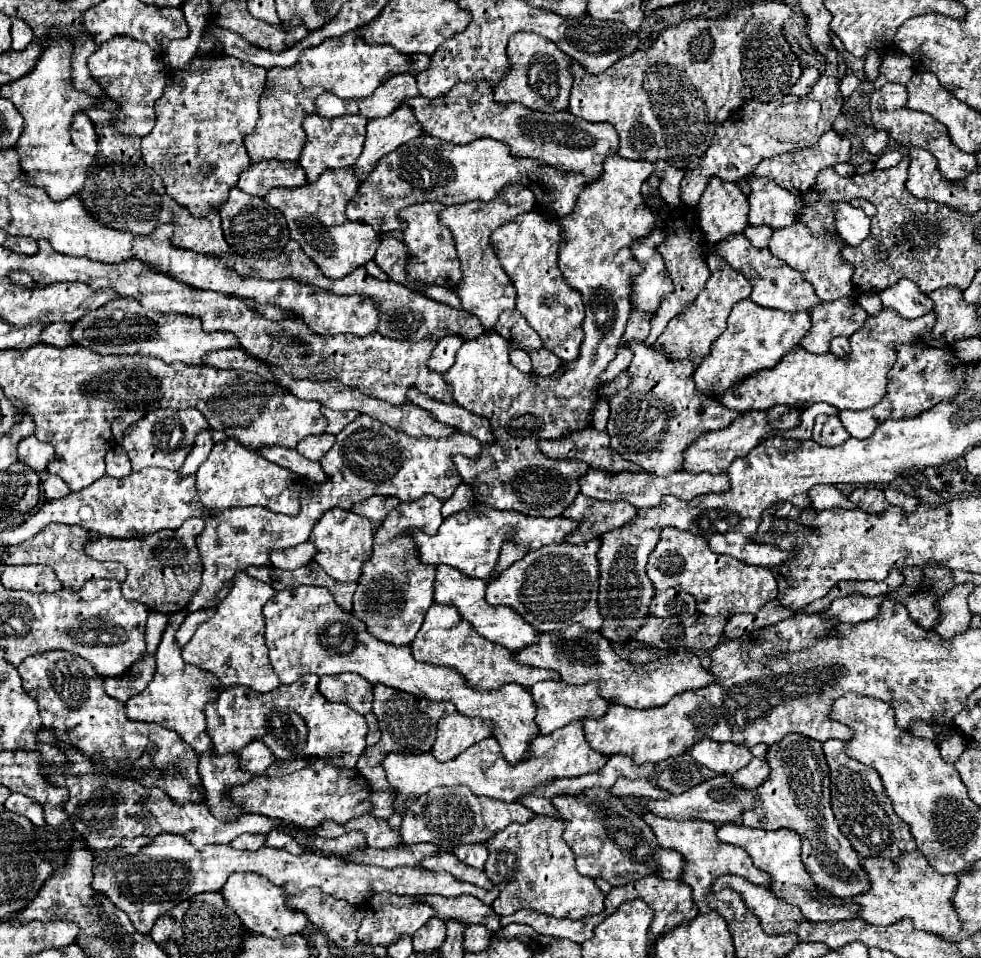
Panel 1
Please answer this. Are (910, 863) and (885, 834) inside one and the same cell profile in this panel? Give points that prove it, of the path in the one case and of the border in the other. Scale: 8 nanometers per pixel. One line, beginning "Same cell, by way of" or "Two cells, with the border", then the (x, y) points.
Two cells, with the border (862, 861), (865, 861), (867, 858), (884, 858), (892, 861), (897, 861), (901, 856), (903, 856), (903, 854), (918, 851)

